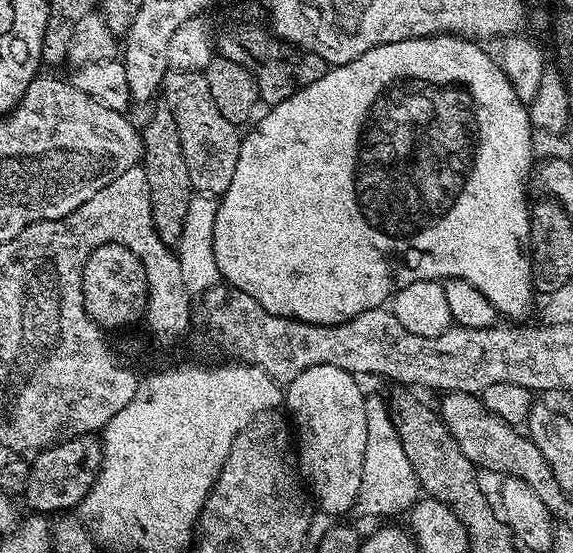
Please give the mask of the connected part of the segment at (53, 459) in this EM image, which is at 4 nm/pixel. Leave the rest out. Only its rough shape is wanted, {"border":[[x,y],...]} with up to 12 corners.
{"border":[[75,434],[32,455],[23,501],[41,516],[80,507],[103,448]]}

